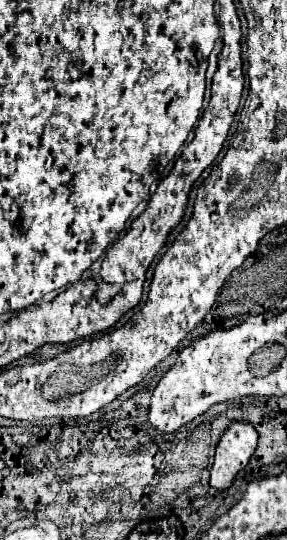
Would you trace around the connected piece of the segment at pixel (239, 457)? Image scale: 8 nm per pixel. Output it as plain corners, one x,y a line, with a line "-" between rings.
232,422
216,446
214,464
210,470
210,486
216,490
226,490
234,476
246,468
256,444
258,432
250,422

